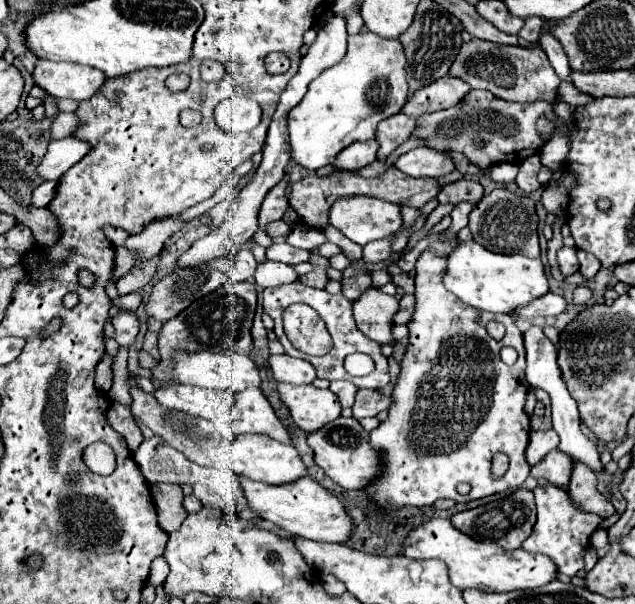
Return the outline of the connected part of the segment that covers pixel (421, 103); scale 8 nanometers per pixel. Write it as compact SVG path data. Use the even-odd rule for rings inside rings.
M444 76L436 82L432 82L430 86L424 86L420 90L416 90L408 102L402 106L402 112L406 116L418 118L422 114L428 112L436 112L436 110L444 110L450 106L456 106L456 102L460 102L472 88L462 82L460 78L454 76Z

